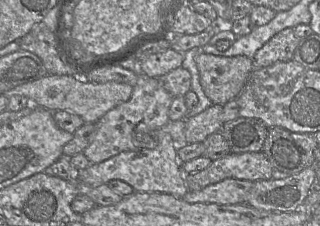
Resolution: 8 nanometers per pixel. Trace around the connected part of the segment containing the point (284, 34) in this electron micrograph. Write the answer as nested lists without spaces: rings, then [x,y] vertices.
[[[285,28],[275,34],[254,55],[255,67],[266,67],[276,62],[290,61],[293,59],[299,38],[293,28]]]

